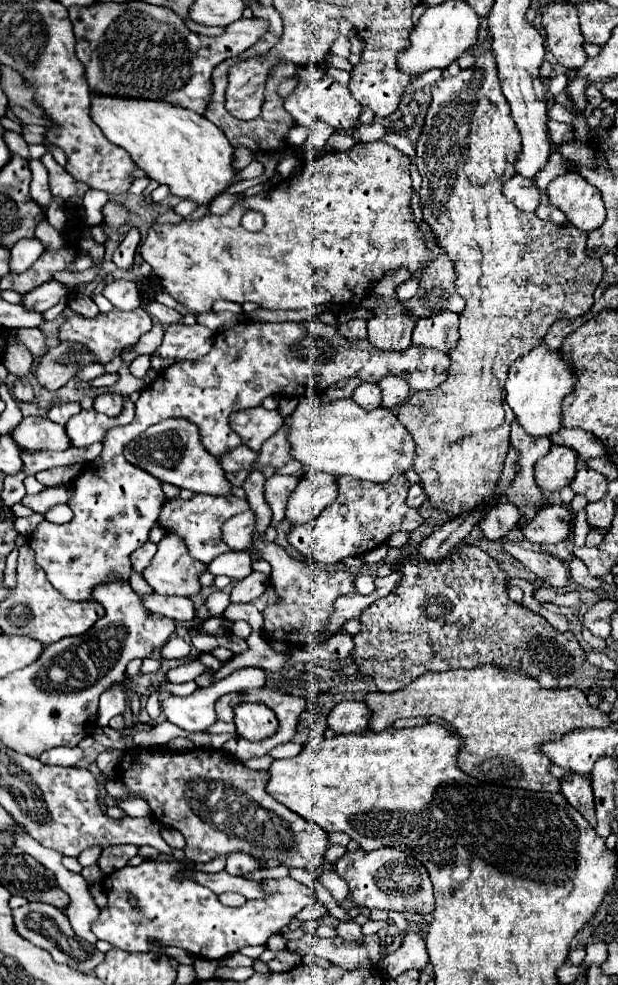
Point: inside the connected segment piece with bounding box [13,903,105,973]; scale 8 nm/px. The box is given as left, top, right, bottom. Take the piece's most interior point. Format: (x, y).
(44, 925)

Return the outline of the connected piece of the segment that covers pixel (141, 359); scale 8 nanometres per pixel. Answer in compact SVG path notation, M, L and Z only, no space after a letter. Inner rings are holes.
M139 355L139 357L135 357L135 359L131 361L129 371L131 371L133 377L137 377L137 379L143 379L143 377L145 377L145 373L147 373L147 369L149 369L149 357L151 357L151 355Z

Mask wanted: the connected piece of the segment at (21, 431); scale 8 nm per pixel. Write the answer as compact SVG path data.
M41 415L23 417L13 429L11 439L21 451L63 451L71 447L65 437L65 427Z

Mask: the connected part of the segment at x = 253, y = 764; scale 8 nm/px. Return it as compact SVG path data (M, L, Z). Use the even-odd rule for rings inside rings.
M263 755L263 757L253 757L253 759L245 759L243 765L247 769L269 769L269 765L273 763L271 755Z

